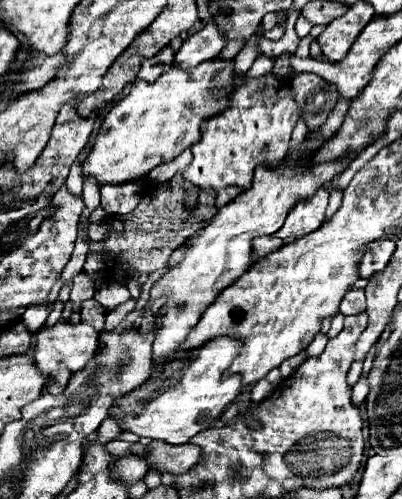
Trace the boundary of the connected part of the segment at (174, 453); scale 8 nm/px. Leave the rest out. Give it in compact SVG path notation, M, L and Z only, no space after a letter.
M153 440L151 444L147 444L145 448L145 462L149 468L157 470L157 472L169 472L169 474L183 474L187 470L191 470L201 456L201 448L187 442L183 446L173 446L167 444L163 440Z

